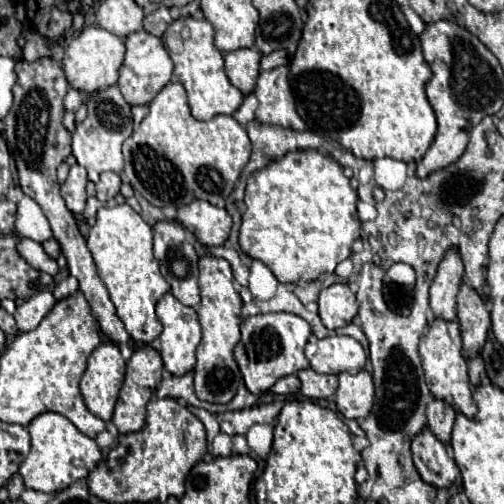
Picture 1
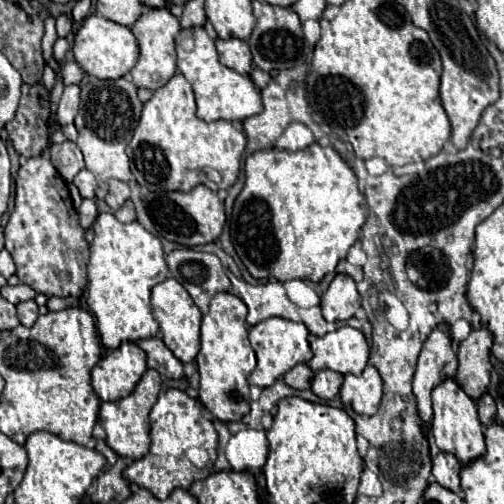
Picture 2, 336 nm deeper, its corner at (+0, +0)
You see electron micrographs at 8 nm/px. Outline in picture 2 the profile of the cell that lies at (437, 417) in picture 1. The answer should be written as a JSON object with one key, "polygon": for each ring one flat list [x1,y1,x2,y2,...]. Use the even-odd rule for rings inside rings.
{"polygon":[[438,452,432,458,432,474,438,484,450,488,452,492,460,492,460,460,454,454]]}

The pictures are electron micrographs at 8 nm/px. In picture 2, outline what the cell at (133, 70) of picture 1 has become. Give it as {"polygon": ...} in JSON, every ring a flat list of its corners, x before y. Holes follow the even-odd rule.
{"polygon":[[150,8,146,10,136,24,132,26,132,32,140,46,140,58,136,66,130,70,132,82,138,88,148,88,156,92,158,88,166,86,166,82,176,74,176,50,174,50,174,38,180,32,180,22,170,14,168,8]]}

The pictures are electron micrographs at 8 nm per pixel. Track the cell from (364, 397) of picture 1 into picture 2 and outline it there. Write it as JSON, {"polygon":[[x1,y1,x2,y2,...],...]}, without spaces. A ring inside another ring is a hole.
{"polygon":[[366,366,360,376,346,374,340,396,342,404,350,406,356,414,376,414,382,400,382,378,378,370,374,366]]}

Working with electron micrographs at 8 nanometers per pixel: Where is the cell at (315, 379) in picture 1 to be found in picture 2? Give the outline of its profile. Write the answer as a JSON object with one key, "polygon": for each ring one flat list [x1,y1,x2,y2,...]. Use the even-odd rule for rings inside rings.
{"polygon":[[320,370,320,372,314,374,310,388,318,398,330,400,338,394,338,390,342,386,342,380,344,380,344,376,334,372,334,370]]}

